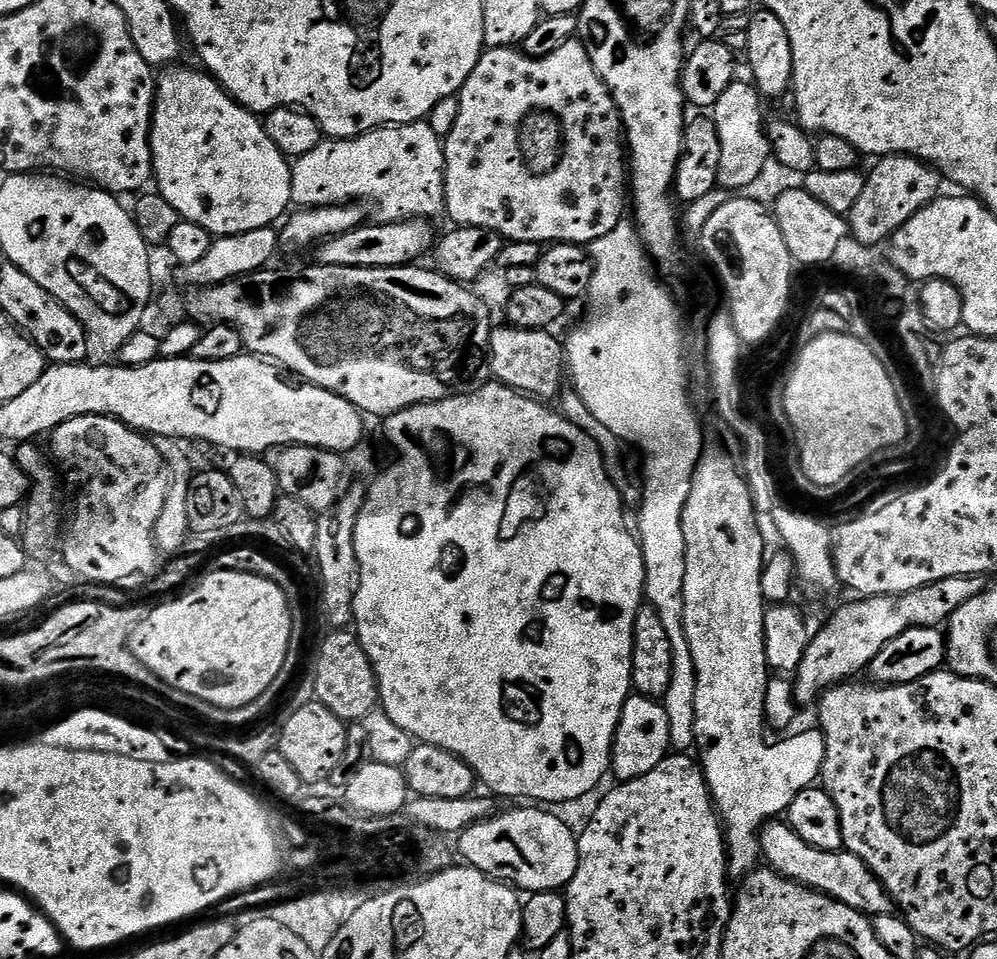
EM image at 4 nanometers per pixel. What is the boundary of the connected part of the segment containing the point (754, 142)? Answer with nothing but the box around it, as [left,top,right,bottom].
[712,80,772,192]

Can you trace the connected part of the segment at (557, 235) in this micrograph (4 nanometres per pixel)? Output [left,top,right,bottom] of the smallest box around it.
[442,38,630,246]

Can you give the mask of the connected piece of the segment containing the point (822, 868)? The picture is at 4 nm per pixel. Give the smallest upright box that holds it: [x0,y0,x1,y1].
[760,819,893,918]

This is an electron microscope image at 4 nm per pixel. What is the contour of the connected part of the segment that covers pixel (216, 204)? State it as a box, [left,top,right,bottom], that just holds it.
[152,66,292,238]

